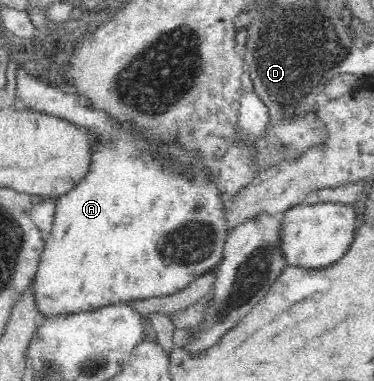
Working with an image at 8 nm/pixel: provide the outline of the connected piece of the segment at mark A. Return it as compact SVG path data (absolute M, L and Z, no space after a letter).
M18 66L16 75L16 97L20 99L24 107L34 110L43 114L54 115L58 118L68 120L82 128L88 128L94 138L96 138L96 145L92 147L92 155L90 155L90 167L88 171L74 187L62 196L56 198L57 208L54 223L49 233L45 238L45 246L41 255L41 260L35 275L34 283L34 296L36 296L36 306L40 317L50 316L66 316L76 313L81 313L89 310L98 310L99 308L111 305L128 302L139 301L139 299L148 299L152 297L167 297L179 293L185 289L194 280L203 277L206 273L210 272L220 265L223 258L223 247L225 239L227 238L227 223L225 220L225 202L226 199L221 191L217 188L217 182L211 179L211 175L204 168L205 163L199 157L192 154L192 151L186 151L183 147L175 145L175 143L158 144L157 141L147 141L147 139L140 139L137 133L132 131L127 125L117 123L113 117L110 117L104 111L94 109L86 103L77 93L65 93L59 86L51 86L44 80L44 76L33 76L28 74L21 66Z

